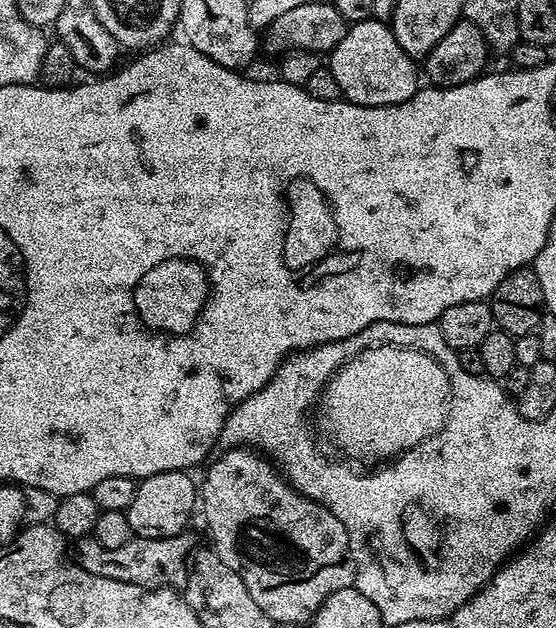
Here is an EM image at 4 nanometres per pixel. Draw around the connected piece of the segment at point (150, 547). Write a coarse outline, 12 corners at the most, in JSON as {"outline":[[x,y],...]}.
{"outline":[[190,531],[160,540],[132,535],[118,550],[77,544],[89,574],[170,588],[189,571]]}

